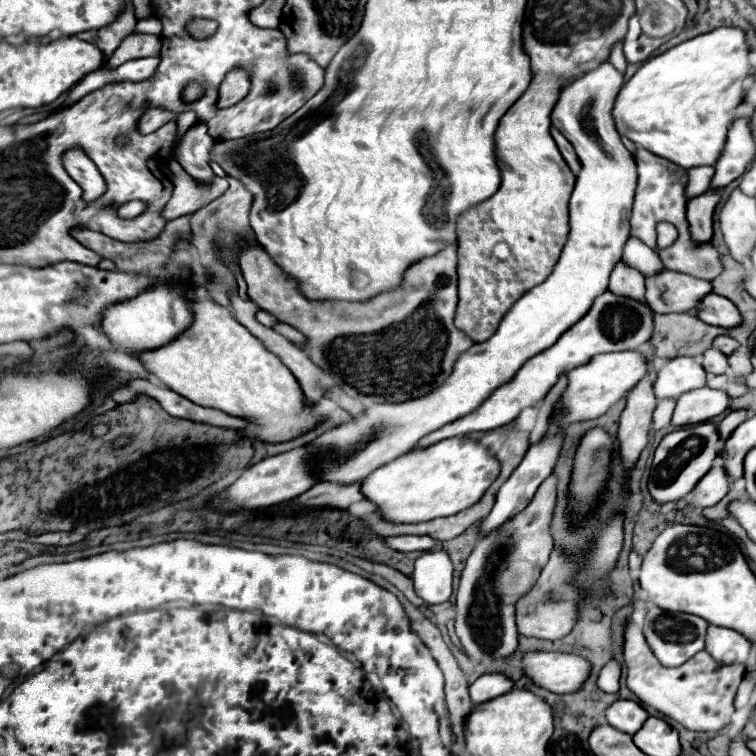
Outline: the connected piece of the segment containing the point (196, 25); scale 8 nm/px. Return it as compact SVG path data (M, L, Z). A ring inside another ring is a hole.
M192 20L190 22L190 34L192 34L192 38L212 36L214 34L212 28L216 28L216 22L214 20ZM208 30L212 30L212 32L208 32Z

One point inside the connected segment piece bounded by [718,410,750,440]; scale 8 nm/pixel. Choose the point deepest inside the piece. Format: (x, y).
(736, 417)

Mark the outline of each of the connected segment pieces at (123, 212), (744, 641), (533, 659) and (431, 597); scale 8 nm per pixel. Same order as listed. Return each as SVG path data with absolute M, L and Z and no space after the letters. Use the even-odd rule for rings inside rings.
M133 200L124 204L120 204L117 210L118 216L123 219L133 219L142 214L146 209L146 204L142 201Z
M710 626L708 636L706 636L706 650L714 656L714 660L722 664L746 662L752 650L752 642L736 630Z
M526 652L522 672L536 686L554 694L576 692L590 672L590 664L574 654L560 652Z
M444 550L424 552L414 562L414 588L426 604L442 604L452 596L454 568Z

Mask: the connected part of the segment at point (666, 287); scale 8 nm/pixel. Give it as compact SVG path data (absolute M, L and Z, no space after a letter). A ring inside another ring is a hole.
M666 270L658 276L646 277L645 286L646 302L656 314L688 312L712 292L712 282L708 280Z

